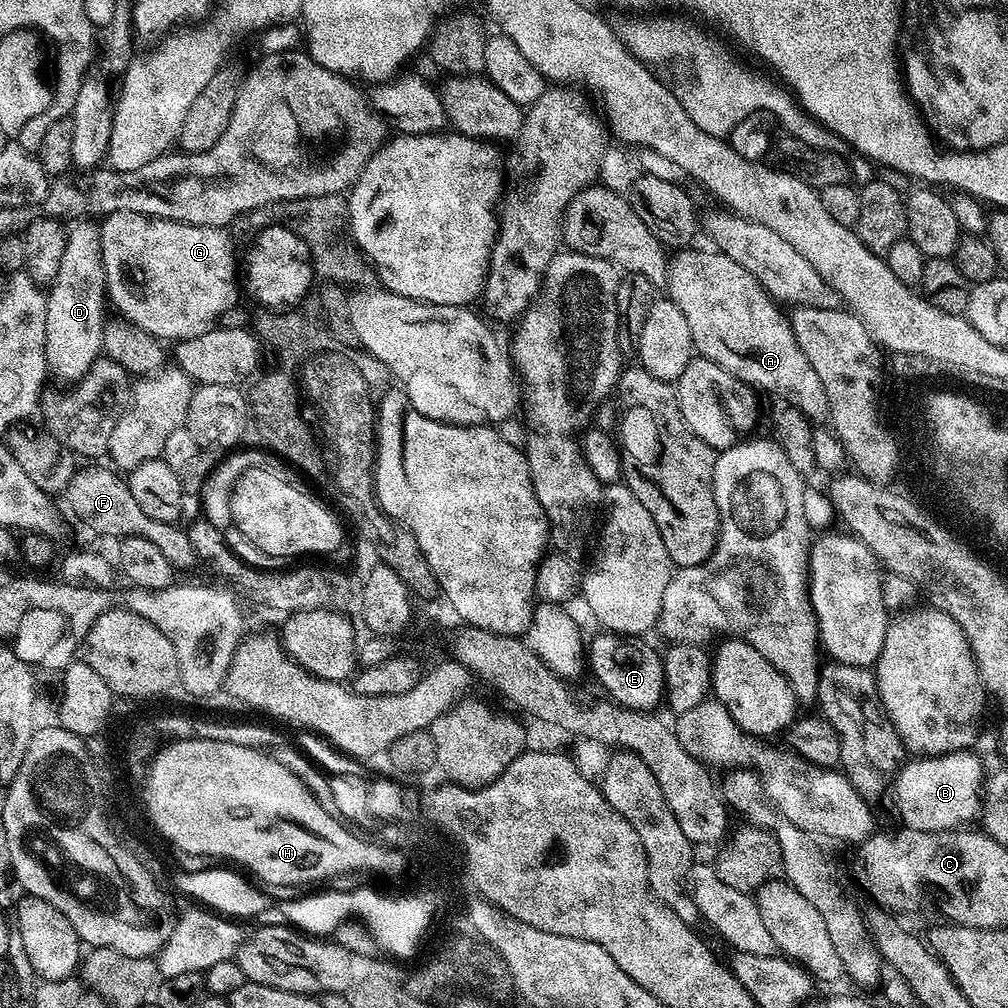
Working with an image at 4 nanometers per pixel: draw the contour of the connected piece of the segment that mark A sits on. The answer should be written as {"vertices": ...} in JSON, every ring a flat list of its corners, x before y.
{"vertices":[[719,250,692,251,677,251,676,257,673,255,669,259,666,296,676,303,682,314,686,314,686,322,690,322,693,349,703,359,722,366,722,370,743,384,749,384,753,390,773,392,771,395,775,399,790,402,802,410,802,414,813,425,823,425,829,419,826,390,818,374,814,374,814,366,810,366,802,346,798,346,798,338,794,338,791,319,785,313,784,316,780,313,781,305,768,295,768,291,754,278,754,274,750,274,750,270,738,266,738,262,726,258]]}

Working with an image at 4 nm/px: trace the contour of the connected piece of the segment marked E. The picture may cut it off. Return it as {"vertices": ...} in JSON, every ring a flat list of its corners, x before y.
{"vertices":[[607,630,599,633,601,636,593,638,592,642,586,648,586,664,596,675,596,680,605,688,607,695,611,697,615,703,621,708,633,708,636,712,652,712,656,710,659,704,665,699,664,691,664,662,661,653,655,652,650,645,647,644,647,639,644,638,625,638,623,635]]}

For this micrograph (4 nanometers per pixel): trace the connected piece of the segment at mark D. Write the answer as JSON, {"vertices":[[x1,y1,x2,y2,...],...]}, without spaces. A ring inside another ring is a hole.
{"vertices":[[87,218,69,225,65,248,58,272,48,288,45,314,45,358,47,369,68,381,75,382,92,368,104,345,104,304,107,287,100,226]]}

